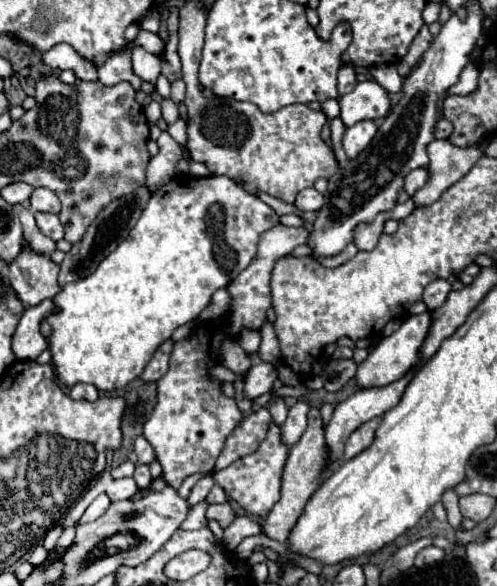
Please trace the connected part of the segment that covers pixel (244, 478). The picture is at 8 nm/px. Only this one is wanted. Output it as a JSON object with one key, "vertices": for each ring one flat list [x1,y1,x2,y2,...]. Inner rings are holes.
{"vertices":[[271,424,267,438,261,442,261,446,249,454,227,466,223,472,213,474,215,482,227,492,231,500,235,500,247,514,261,516,265,518,275,502,279,500,279,490,281,490,281,472,287,460,287,446,281,442,281,428]]}

